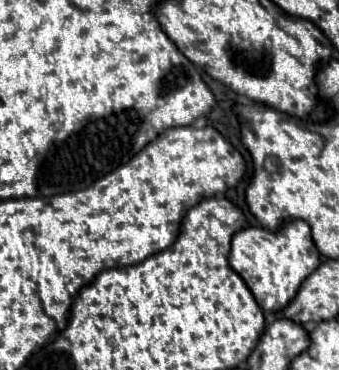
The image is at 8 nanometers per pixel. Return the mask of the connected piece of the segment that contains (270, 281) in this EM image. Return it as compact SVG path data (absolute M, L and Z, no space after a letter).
M285 220L277 232L261 226L247 226L233 234L231 268L245 280L257 304L265 312L277 312L295 296L299 284L319 266L319 252L311 240L309 224L303 220Z

